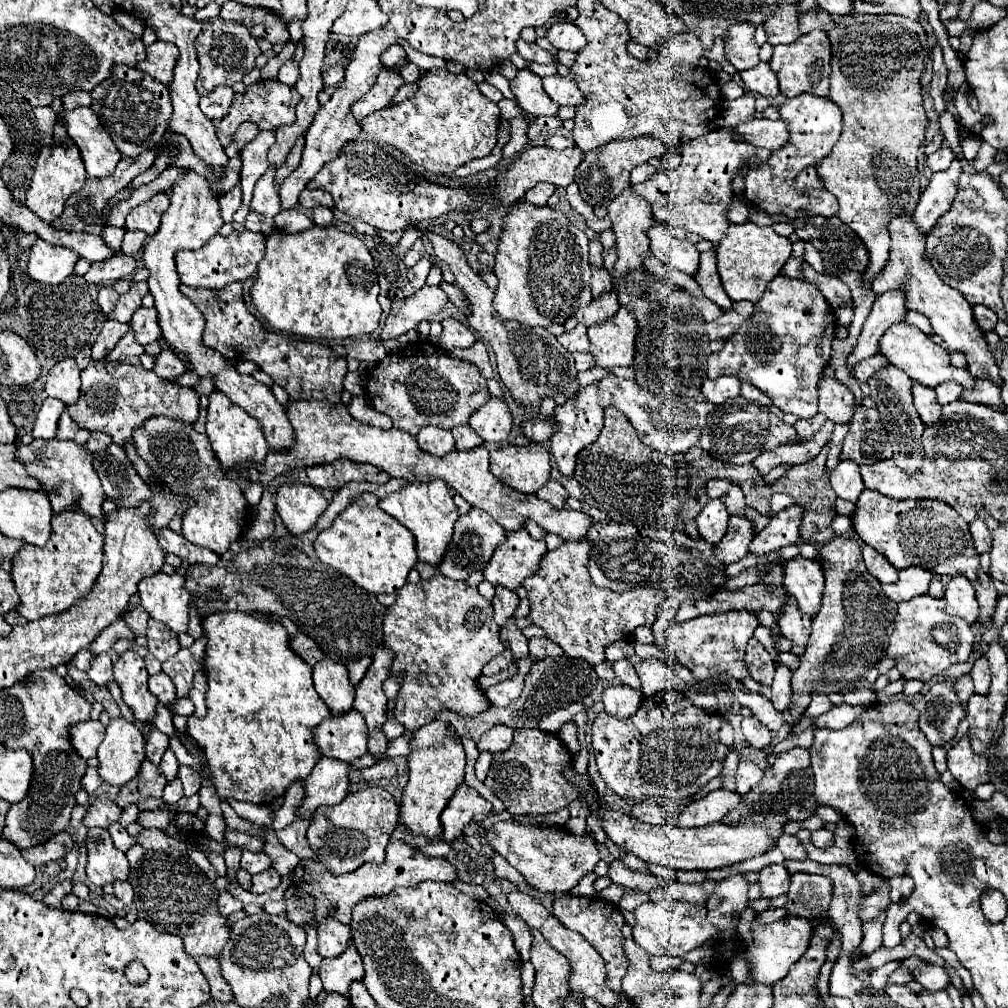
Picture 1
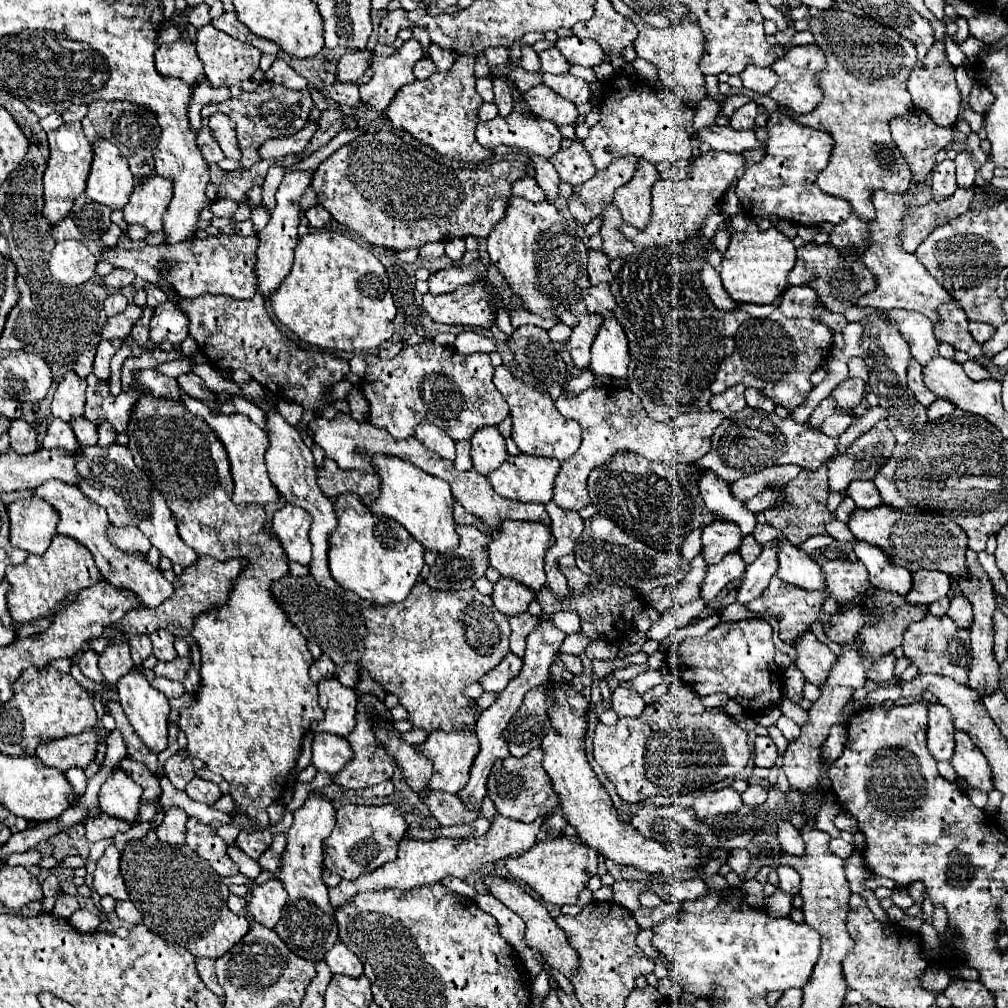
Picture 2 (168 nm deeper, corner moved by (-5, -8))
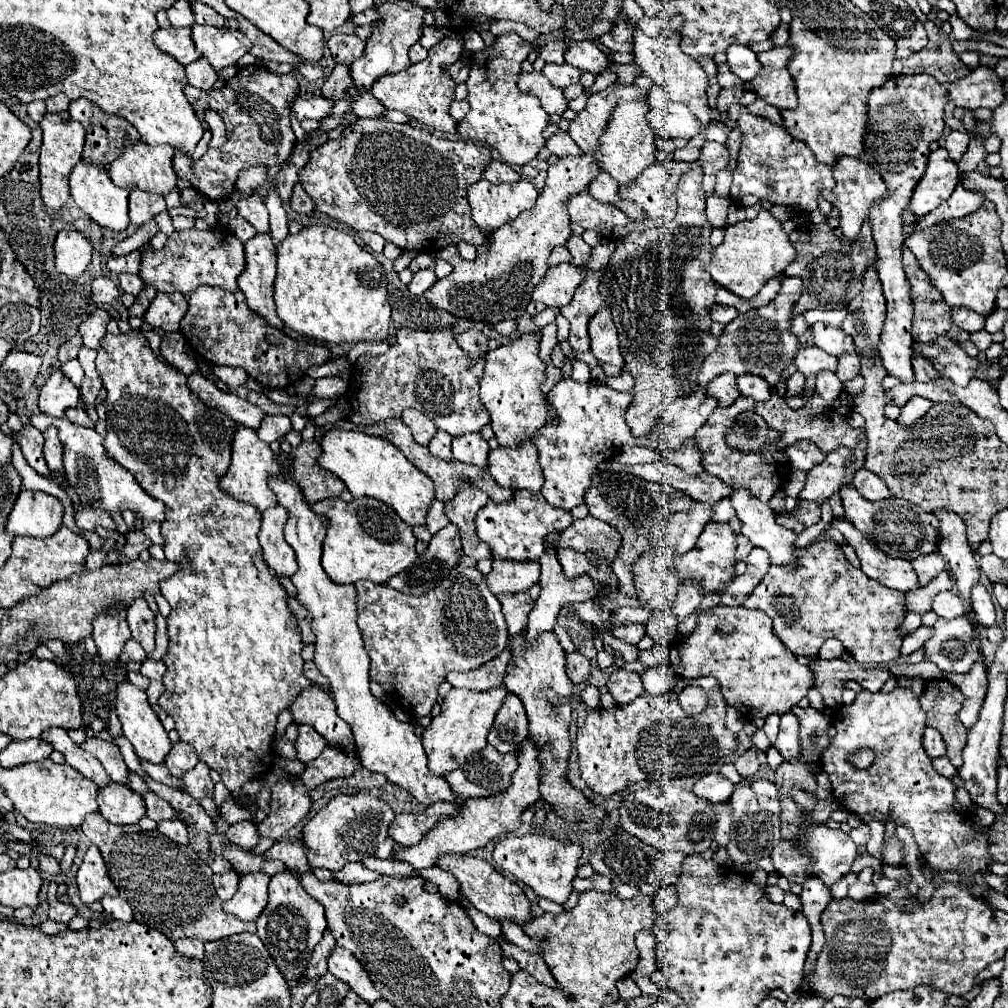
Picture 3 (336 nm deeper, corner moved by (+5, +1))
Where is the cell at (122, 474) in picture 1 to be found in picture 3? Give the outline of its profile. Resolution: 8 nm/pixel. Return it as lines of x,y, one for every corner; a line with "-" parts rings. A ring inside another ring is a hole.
38,413
38,415
32,415
30,417
30,425
34,425
38,431
46,431
46,427
54,425
58,429
58,437
64,445
64,471
66,471
66,479
70,481
72,489
78,493
80,501
84,505
90,505
90,507
100,507
104,511
124,511
124,509
132,509
132,511
138,511
142,515
142,521
144,521
144,535
156,543
156,545
162,545
164,539
162,539
162,533
160,533
160,525
164,521
164,505
156,499
152,499
150,495
146,495
142,491
142,487
136,483
134,475
130,471
124,471
124,467
120,467
120,463
116,461
110,461
106,457
106,451
102,447
102,435
98,435
94,429
86,429
86,427
80,427
80,425
74,425
70,423
66,417
62,419
56,419
56,417
50,417
50,415
44,415
44,413

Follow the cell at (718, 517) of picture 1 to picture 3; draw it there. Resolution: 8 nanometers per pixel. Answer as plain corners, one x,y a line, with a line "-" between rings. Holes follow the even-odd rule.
708,523
708,527
704,527
696,547
690,553
684,553
680,557
674,559
672,567
678,571
682,581
694,579
700,585
702,595
710,595
710,593
722,593
726,589
726,585
736,577
734,565
736,565
736,535
732,531
732,527
728,523

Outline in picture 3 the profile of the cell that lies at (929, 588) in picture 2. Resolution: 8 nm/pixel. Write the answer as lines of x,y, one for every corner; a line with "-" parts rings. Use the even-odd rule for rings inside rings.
930,553
930,555
920,555
912,561
916,573
918,573
918,581
920,585
930,583
940,571
944,571
944,561
940,559
938,553

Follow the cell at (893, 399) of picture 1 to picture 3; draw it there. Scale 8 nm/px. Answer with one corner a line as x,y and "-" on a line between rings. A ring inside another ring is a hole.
870,265
862,277
862,291
848,303
842,329
852,335
854,345
864,353
878,349
880,327
884,325
884,295
876,265

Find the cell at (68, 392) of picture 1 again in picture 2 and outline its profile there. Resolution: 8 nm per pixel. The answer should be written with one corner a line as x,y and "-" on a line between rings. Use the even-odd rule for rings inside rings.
66,372
54,392
52,416
64,422
70,422
74,416
82,416
86,402
84,394
86,394
86,380
80,378
76,372

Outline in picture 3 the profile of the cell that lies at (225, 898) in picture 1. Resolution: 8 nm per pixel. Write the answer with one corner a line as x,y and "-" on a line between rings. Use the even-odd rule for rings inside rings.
228,871
228,873
222,873
222,875
212,875
214,889
216,889
216,893
222,901
230,899
236,893
238,881
240,881
240,875
236,871

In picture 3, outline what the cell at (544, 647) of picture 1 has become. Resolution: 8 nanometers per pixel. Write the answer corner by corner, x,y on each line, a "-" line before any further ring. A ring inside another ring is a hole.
578,651
566,655
566,675
574,685
586,683
590,679
590,673
592,673
592,665
584,655
580,655

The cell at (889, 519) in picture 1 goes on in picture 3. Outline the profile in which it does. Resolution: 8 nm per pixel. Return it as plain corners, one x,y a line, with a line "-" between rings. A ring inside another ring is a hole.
842,485
840,487
840,497
846,509
846,519
854,523
856,529
860,529
876,547
880,547
886,555
898,557
898,559
916,559
918,555
928,555
936,553
936,543
940,543
940,521
936,515
918,509
916,505
908,503
906,499
898,497
888,497
884,501
868,501
858,495
854,485

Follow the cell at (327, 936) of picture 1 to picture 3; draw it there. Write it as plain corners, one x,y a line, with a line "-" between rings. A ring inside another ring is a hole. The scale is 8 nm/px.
336,947
336,951
332,951
332,955
328,959
328,971
336,979
346,983
350,987
350,991
360,995
360,999
364,999
366,1003
374,1003
374,1001
382,999
380,991
376,991
372,979
368,977
368,973
360,965
360,961
348,949

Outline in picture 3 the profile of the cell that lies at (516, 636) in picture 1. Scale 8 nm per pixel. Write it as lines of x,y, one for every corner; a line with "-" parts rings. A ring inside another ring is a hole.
524,591
524,593
516,593
516,595
498,595
500,603
502,603
502,613
506,617
508,623
508,633
510,635
518,635
528,621
528,613
534,607
534,599

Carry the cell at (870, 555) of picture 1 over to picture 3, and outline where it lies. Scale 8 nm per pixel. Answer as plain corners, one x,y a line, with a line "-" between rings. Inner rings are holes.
844,517
832,519
832,527
838,529
846,537
846,541
854,547
854,551
862,563
862,571
870,579
874,579
886,587
892,587
896,591
904,591
904,593
918,587
918,577
916,577
916,571
910,561
888,557
884,551
880,551
876,545
872,545
870,539
866,535
862,535

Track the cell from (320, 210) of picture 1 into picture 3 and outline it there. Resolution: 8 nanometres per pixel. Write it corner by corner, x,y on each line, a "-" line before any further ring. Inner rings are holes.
300,183
294,185
294,193
290,197
290,209
294,209
296,213
302,213
302,215
310,215
314,211
314,203
312,203
310,195
302,189

